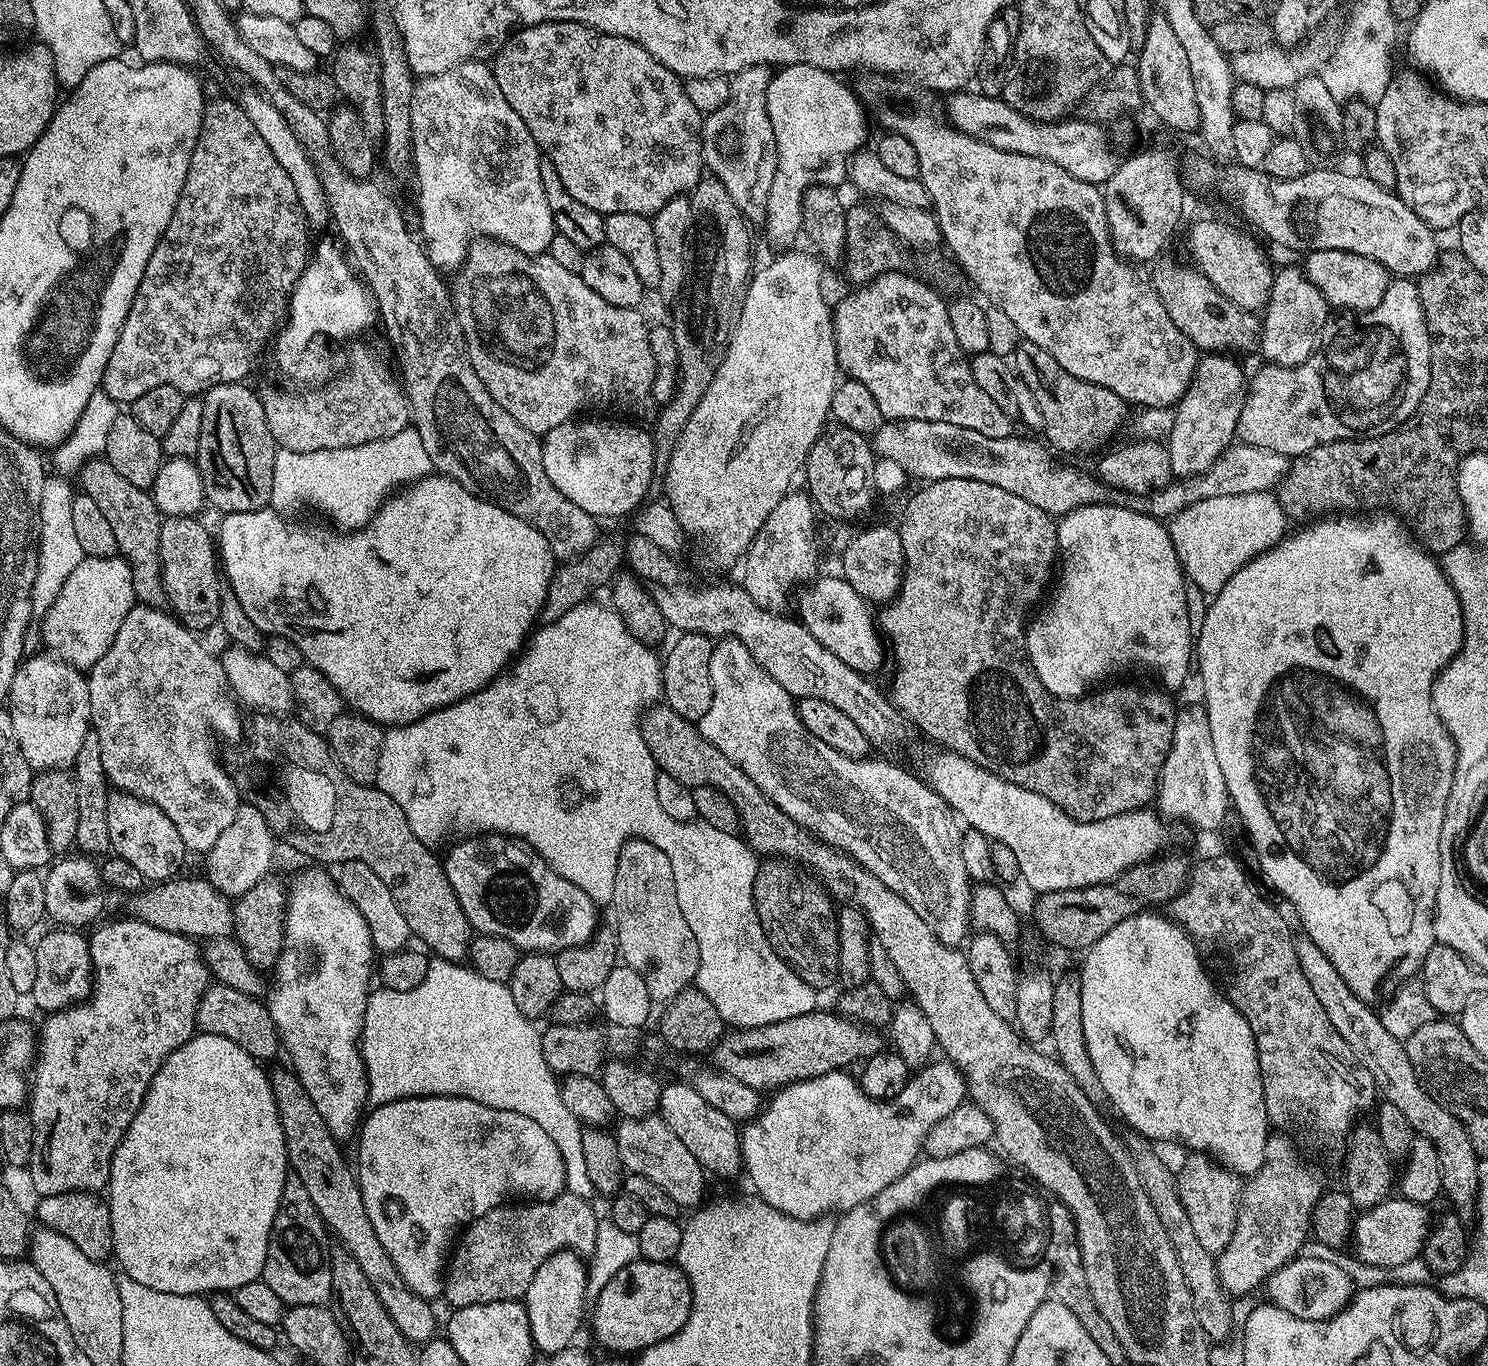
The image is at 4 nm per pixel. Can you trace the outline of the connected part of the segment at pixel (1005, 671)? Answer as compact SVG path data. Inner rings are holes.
M946 478L945 480L934 480L925 483L922 488L918 489L916 493L908 500L908 505L904 508L904 517L898 521L900 530L900 537L902 538L902 550L904 551L904 577L902 578L902 586L898 590L898 594L888 604L883 605L881 616L878 616L878 628L885 637L886 635L892 639L892 652L896 655L896 673L892 676L892 692L890 691L890 699L892 705L901 712L911 725L921 728L926 735L932 740L937 740L937 745L947 746L951 751L965 756L970 762L974 762L978 766L982 766L986 770L990 770L994 774L998 774L1006 782L1022 786L1026 790L1034 790L1038 794L1042 794L1046 798L1050 798L1050 802L1054 802L1054 806L1058 806L1066 814L1070 814L1075 820L1082 822L1094 822L1102 818L1110 818L1117 816L1123 812L1134 812L1143 809L1145 806L1153 803L1156 786L1160 782L1160 771L1166 762L1166 754L1172 745L1174 738L1174 722L1176 721L1176 714L1178 711L1177 705L1172 705L1172 700L1167 691L1159 690L1155 692L1152 688L1135 688L1132 684L1116 684L1113 688L1104 688L1101 692L1089 691L1087 694L1077 696L1075 698L1065 698L1062 696L1055 696L1046 690L1046 686L1042 686L1042 682L1037 678L1036 671L1033 670L1031 664L1028 662L1026 655L1026 621L1029 619L1028 611L1032 608L1032 603L1039 598L1044 592L1044 587L1048 584L1048 579L1053 579L1054 565L1058 560L1058 549L1056 547L1056 526L1057 521L1049 516L1047 512L1038 510L1038 506L1034 506L1034 502L1026 502L1026 498L1018 498L1018 494L1010 494L1010 490L1002 490L1002 486L994 486L990 482L978 482L970 478Z

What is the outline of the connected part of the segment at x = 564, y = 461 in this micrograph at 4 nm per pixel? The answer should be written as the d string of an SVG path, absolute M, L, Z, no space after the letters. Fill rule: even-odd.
M576 418L566 424L559 424L554 426L554 430L545 432L542 437L540 449L542 450L542 466L546 470L546 478L550 478L550 482L554 482L554 486L558 491L564 495L570 502L574 502L574 506L582 506L582 510L586 510L586 514L597 518L603 516L624 516L635 513L637 509L645 503L646 497L644 495L648 492L648 487L652 484L652 472L656 468L656 449L652 443L651 435L647 431L644 432L640 428L635 428L635 423L624 422L628 424L611 424L608 420L580 420L584 418Z

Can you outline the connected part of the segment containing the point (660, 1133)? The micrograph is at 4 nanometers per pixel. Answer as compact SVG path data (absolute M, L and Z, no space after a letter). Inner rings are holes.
M653 1114L642 1118L624 1118L619 1122L620 1125L615 1125L614 1135L618 1142L618 1154L622 1154L622 1162L629 1173L642 1174L642 1178L650 1178L650 1182L662 1186L662 1190L666 1190L666 1194L670 1194L681 1209L692 1210L705 1203L705 1170L698 1158L686 1150L678 1134L670 1130L663 1116Z

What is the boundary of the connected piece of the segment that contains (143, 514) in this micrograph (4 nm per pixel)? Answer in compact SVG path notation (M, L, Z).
M103 458L86 462L78 477L82 492L95 501L102 515L110 521L114 530L114 542L119 555L130 566L130 574L134 582L134 594L137 601L147 604L149 608L163 609L166 604L164 579L160 569L160 526L162 514L156 505L156 499L146 488L134 486L134 482L122 478L114 466Z

